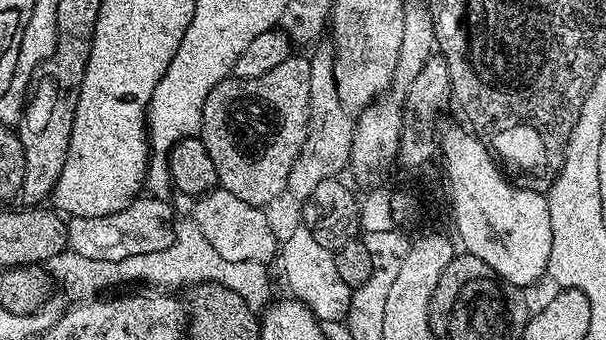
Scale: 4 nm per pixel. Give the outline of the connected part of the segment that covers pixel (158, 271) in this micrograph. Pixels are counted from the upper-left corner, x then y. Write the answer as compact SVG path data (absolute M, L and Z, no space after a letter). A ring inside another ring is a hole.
M180 218L175 224L175 236L169 249L157 249L157 253L137 253L133 257L121 257L121 261L93 261L93 257L81 257L81 253L64 249L53 260L56 267L54 278L63 282L63 287L75 298L75 301L87 301L100 293L107 293L110 287L123 287L126 283L152 283L155 289L175 289L182 283L220 283L225 289L233 289L252 307L264 306L263 298L267 295L267 286L271 279L267 276L268 264L257 261L225 261L201 233L194 218Z

